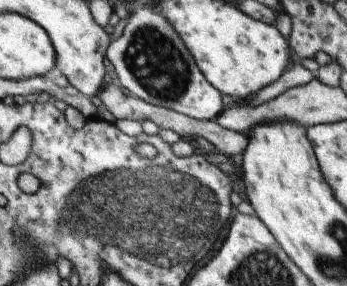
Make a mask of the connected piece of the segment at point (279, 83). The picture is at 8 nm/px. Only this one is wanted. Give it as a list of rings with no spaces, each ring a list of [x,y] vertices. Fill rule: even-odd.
[[[292,49],[291,60],[293,62],[293,69],[291,69],[291,71],[286,71],[275,83],[267,85],[265,89],[261,89],[253,98],[242,104],[245,104],[247,107],[259,107],[259,105],[269,103],[272,99],[279,97],[288,89],[307,85],[307,83],[311,83],[311,81],[315,79],[316,75],[302,64]]]

